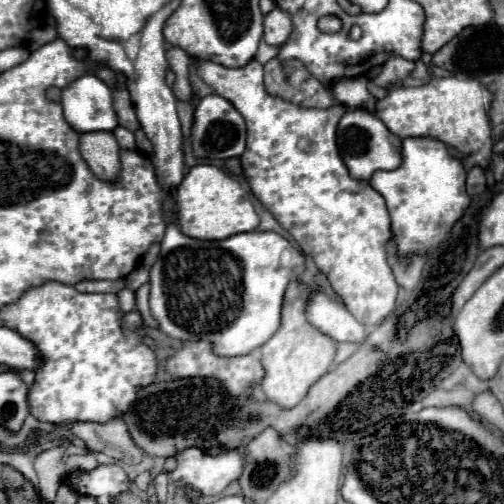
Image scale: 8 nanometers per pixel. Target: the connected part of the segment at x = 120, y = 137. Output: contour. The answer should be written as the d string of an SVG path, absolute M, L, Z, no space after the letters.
M116 127L114 131L114 137L116 137L116 141L120 143L120 147L130 147L130 149L134 149L134 133L132 131L128 131L126 127Z

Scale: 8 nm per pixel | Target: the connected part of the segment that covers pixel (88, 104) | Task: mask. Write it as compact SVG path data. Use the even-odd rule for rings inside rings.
M84 73L62 89L62 107L78 133L112 131L118 125L110 87L94 73Z

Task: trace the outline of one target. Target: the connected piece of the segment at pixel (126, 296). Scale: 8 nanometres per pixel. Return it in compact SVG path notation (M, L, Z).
M122 289L122 291L118 291L116 293L116 297L118 297L118 303L120 303L120 311L124 313L128 313L128 311L132 311L132 309L136 309L136 299L134 299L134 291L130 291L130 289Z

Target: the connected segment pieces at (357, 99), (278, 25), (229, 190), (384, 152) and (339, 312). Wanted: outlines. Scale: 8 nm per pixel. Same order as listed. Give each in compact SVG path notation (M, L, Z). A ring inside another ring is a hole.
M356 77L356 79L342 79L336 85L330 87L332 95L346 107L356 107L356 105L366 105L370 111L376 113L376 97L370 95L366 87L368 79L366 77Z
M272 9L268 15L264 15L264 35L262 39L268 45L282 45L288 35L292 31L292 23L290 23L290 15L286 15L286 11L282 9Z
M194 165L176 189L178 225L184 235L202 241L220 241L230 235L258 229L258 215L242 185L214 165Z
M348 109L338 123L338 151L354 179L368 181L376 171L394 171L402 163L402 141L366 109Z
M322 291L312 293L306 315L314 327L318 327L322 333L330 335L336 341L350 341L358 345L366 341L366 327L358 323L344 305L332 301Z

